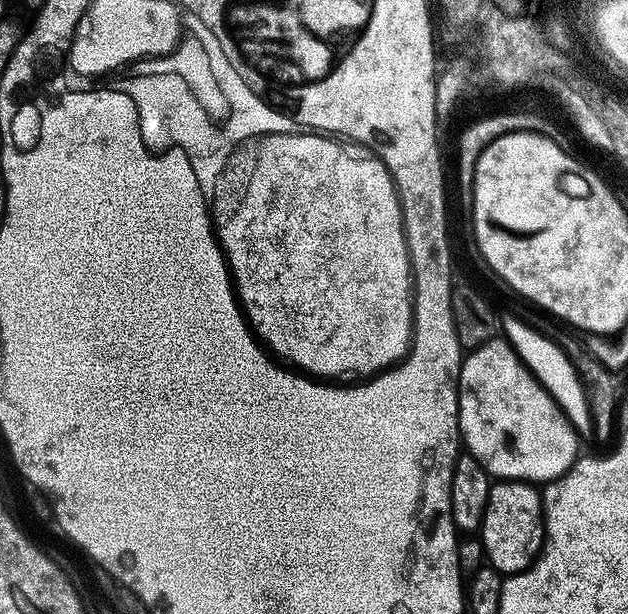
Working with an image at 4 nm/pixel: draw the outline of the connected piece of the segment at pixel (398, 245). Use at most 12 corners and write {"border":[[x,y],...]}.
{"border":[[272,140],[215,233],[261,345],[316,378],[412,347],[383,160]]}

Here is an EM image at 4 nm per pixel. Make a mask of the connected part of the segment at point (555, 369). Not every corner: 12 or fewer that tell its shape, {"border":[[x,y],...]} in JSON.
{"border":[[514,316],[505,339],[566,414],[593,435],[584,387],[559,343]]}

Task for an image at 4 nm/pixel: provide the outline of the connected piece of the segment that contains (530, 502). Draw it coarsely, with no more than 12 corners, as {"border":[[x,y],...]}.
{"border":[[523,480],[493,483],[478,539],[504,576],[544,547],[542,496]]}

